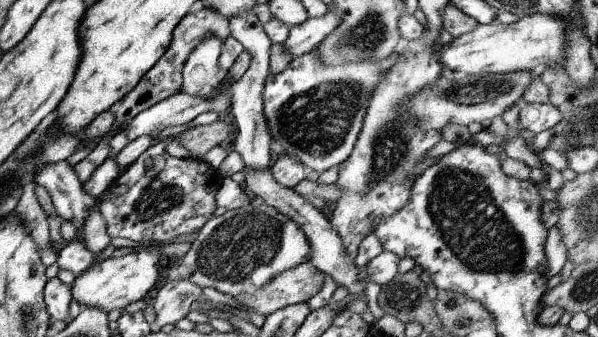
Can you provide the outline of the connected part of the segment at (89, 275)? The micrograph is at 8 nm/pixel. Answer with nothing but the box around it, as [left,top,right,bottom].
[70,247,163,313]

